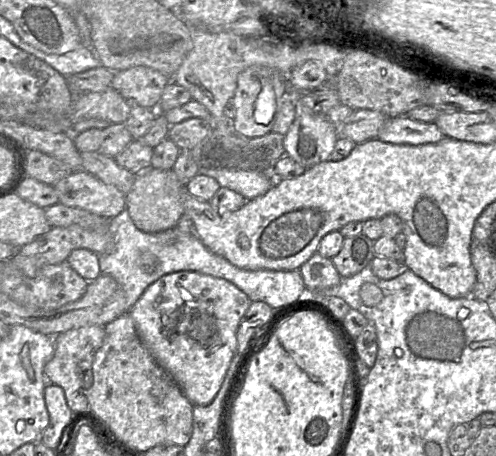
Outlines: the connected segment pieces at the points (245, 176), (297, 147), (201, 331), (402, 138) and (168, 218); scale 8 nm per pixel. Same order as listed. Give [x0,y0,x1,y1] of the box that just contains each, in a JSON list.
[[199,168,275,201],[284,113,337,168],[131,271,251,406],[377,116,446,144],[125,168,185,233]]

